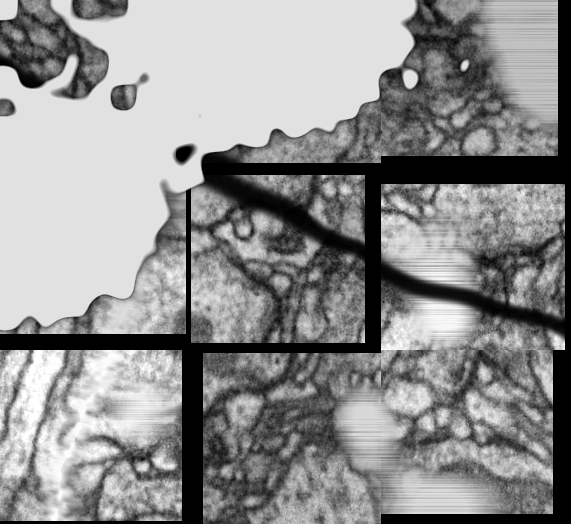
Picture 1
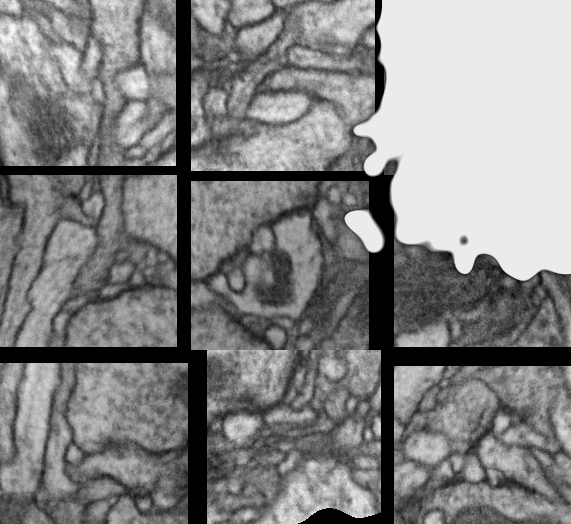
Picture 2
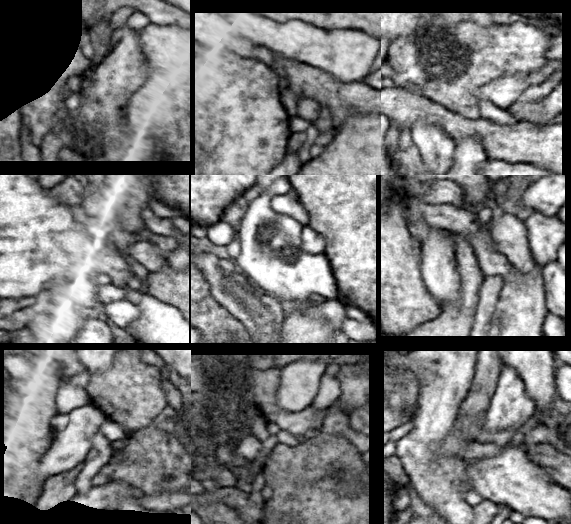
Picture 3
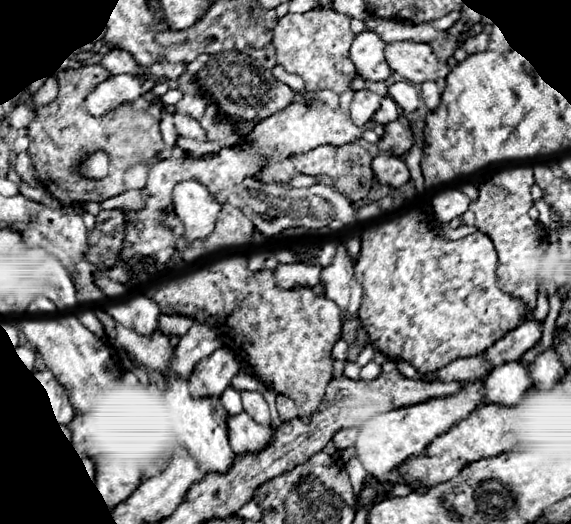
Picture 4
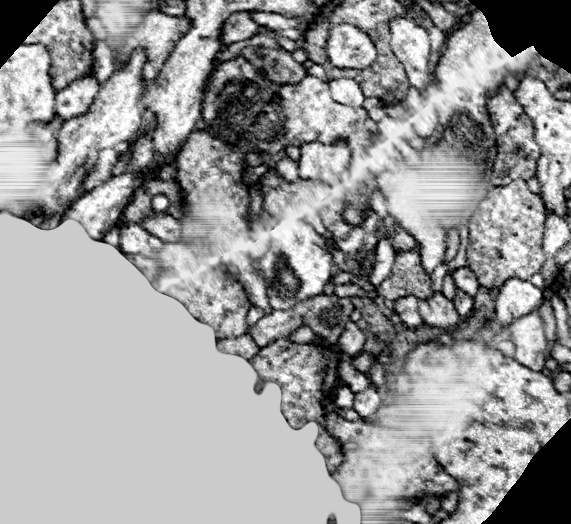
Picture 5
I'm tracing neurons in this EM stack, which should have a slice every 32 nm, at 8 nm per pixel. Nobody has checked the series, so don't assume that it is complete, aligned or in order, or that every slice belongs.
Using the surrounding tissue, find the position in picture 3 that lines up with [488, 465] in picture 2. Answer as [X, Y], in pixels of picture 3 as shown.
[73, 417]

